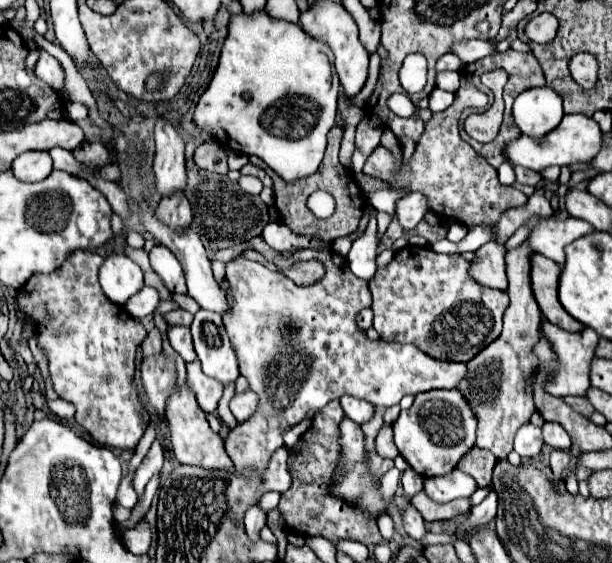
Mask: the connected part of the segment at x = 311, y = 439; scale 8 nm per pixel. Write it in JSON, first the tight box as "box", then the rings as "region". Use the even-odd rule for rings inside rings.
{"box":[278,399,382,547],"region":[[[334,399],[328,405],[324,405],[312,419],[312,427],[302,435],[302,439],[294,445],[288,447],[288,471],[292,475],[292,487],[282,493],[280,497],[280,507],[278,511],[284,517],[284,525],[288,531],[298,533],[302,537],[326,537],[330,541],[338,539],[350,539],[350,541],[360,541],[368,547],[374,547],[376,543],[382,543],[380,531],[376,527],[376,519],[364,519],[360,511],[352,511],[352,507],[344,507],[340,499],[332,499],[328,495],[328,481],[332,481],[332,471],[336,467],[338,459],[338,423],[344,417],[344,411],[340,403]]]}

